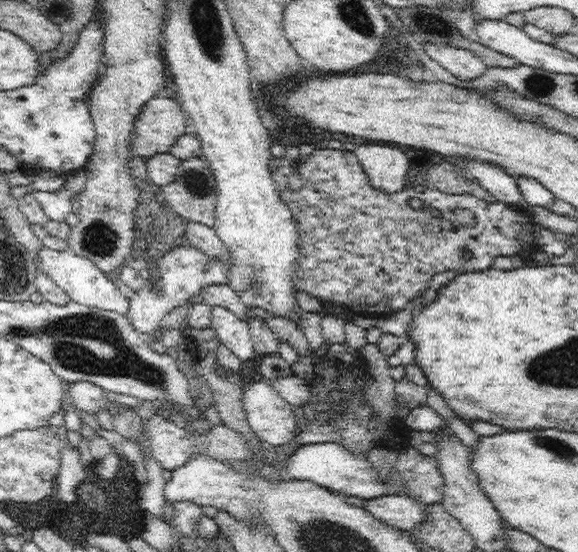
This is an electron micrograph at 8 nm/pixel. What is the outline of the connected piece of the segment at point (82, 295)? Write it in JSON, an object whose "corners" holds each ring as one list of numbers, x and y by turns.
{"corners":[[46,249,41,255,41,268,72,301,88,308,108,310,127,317,130,300,122,296,115,281,110,281,89,258,76,255,68,249,64,252]]}

